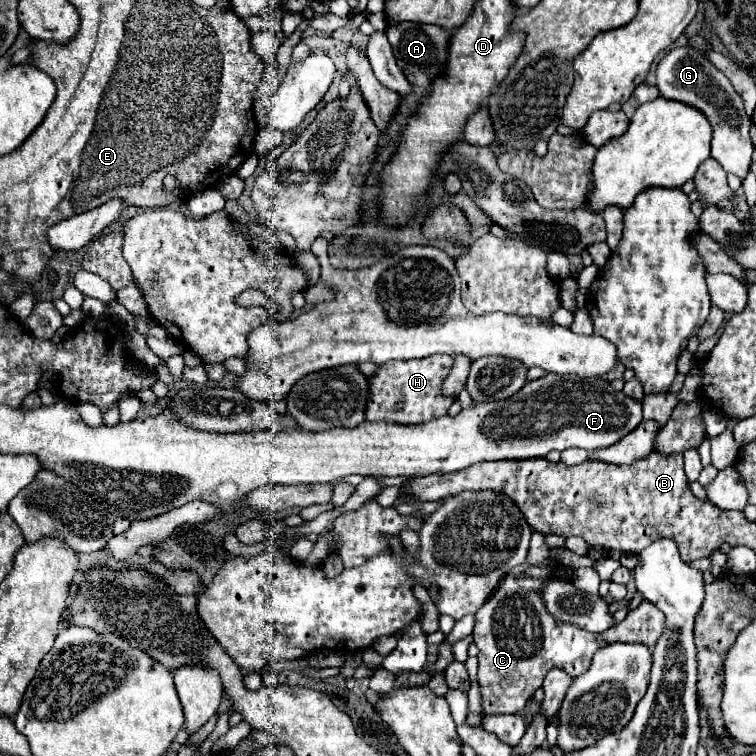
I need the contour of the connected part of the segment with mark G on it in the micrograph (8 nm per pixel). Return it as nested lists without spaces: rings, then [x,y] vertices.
[[[691,46],[671,50],[657,66],[657,88],[661,90],[663,98],[683,102],[705,114],[713,128],[711,156],[725,168],[727,174],[745,178],[751,166],[751,156],[755,152],[747,132],[751,118],[745,114],[741,96],[733,90],[731,82],[709,62],[709,58]]]

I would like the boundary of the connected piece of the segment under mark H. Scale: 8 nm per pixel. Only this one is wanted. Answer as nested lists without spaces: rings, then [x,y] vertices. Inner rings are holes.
[[[435,354],[419,360],[405,362],[387,362],[377,366],[375,374],[367,376],[369,398],[365,408],[367,420],[395,420],[399,424],[419,424],[433,420],[437,416],[445,416],[455,402],[453,396],[445,396],[441,386],[449,376],[453,366],[453,356]],[[395,402],[405,402],[403,410],[395,410]]]

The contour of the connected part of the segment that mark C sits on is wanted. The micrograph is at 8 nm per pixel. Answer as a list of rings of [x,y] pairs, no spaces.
[[[509,572],[475,614],[483,712],[517,714],[525,708],[531,694],[541,688],[543,678],[551,668],[561,668],[575,678],[589,668],[591,652],[595,652],[595,648],[611,642],[643,642],[647,648],[653,648],[655,640],[663,634],[663,612],[647,600],[633,608],[623,622],[601,634],[591,634],[575,624],[559,622],[547,612],[541,598],[541,590],[549,580],[561,578],[557,574],[549,578],[533,578],[523,572]]]

